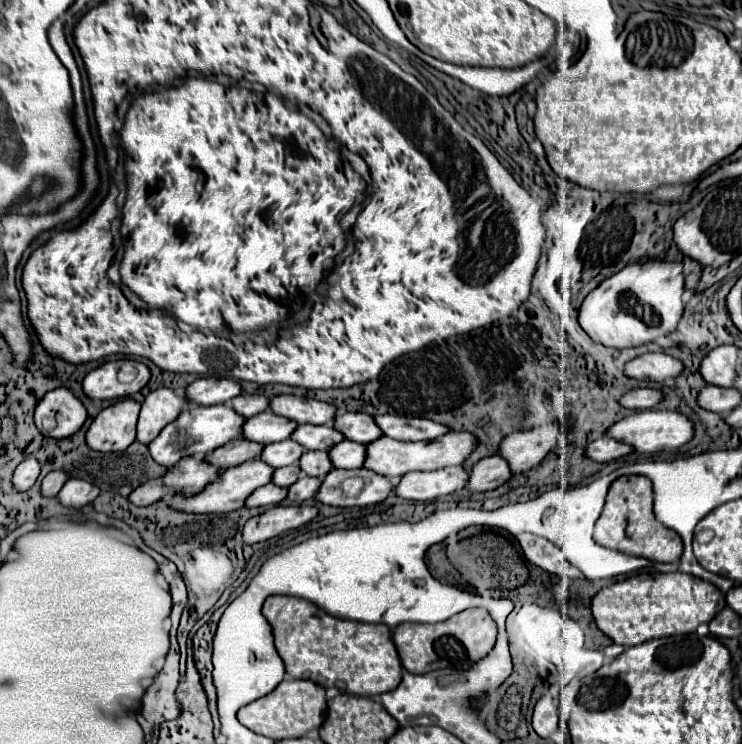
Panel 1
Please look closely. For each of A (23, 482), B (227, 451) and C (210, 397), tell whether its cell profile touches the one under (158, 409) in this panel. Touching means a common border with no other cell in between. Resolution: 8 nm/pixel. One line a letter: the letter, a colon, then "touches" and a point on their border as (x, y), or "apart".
A: apart
B: apart
C: touches (185, 398)

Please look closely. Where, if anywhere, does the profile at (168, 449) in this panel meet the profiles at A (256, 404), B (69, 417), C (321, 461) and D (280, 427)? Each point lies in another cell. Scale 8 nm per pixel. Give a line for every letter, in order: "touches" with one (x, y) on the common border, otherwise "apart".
A: touches (236, 412)
B: apart
C: apart
D: touches (239, 427)

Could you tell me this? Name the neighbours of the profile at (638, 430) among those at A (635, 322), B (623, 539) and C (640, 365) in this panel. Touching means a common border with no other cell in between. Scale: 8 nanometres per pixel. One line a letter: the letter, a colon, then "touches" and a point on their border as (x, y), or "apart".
A: apart
B: apart
C: apart

